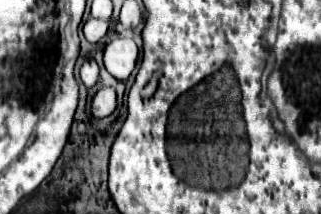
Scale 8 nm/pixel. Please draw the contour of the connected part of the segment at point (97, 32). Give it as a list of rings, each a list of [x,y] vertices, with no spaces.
[[[89,18],[83,26],[83,34],[87,38],[87,42],[101,42],[101,38],[107,34],[107,22],[105,20],[95,20],[95,18]]]

